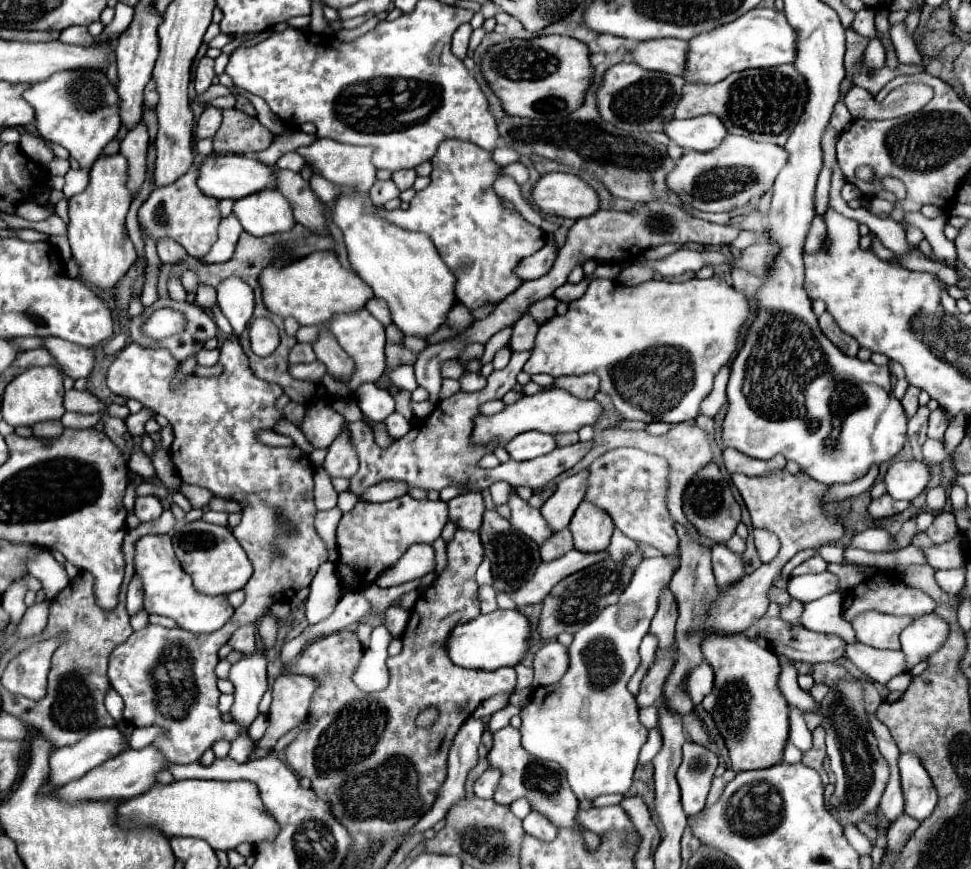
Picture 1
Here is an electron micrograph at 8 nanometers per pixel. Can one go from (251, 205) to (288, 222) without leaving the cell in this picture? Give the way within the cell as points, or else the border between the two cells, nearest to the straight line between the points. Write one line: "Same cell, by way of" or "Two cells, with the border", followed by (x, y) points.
Same cell, by way of (278, 216)

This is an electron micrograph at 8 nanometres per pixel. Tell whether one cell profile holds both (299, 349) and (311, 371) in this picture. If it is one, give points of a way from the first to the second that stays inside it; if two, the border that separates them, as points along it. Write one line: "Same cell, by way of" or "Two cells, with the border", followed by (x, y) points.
Two cells, with the border (289, 365), (309, 364), (310, 362), (315, 362), (316, 359)

